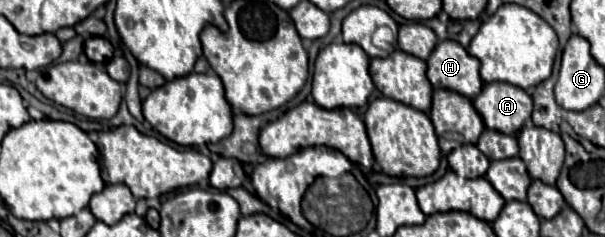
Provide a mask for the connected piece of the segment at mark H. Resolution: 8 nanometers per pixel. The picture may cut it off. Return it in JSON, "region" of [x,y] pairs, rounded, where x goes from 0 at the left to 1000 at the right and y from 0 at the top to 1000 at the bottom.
{"region":[[[732,169],[719,194],[706,253],[706,329],[716,371],[752,380],[772,414],[785,414],[798,371],[792,253],[752,169]]]}

